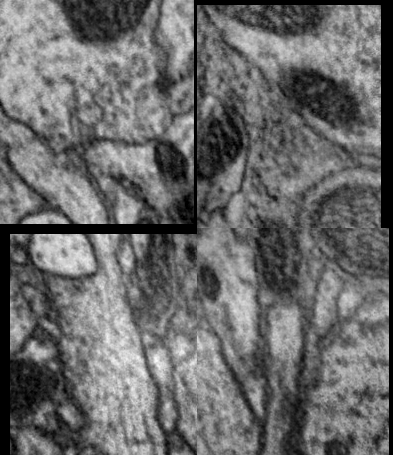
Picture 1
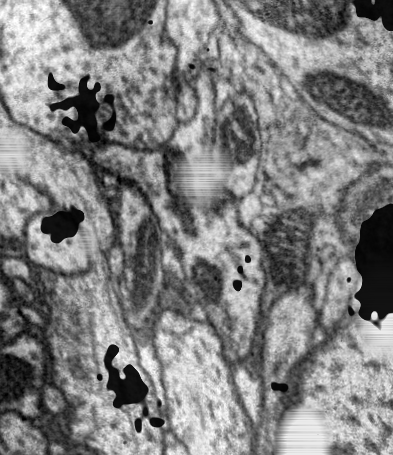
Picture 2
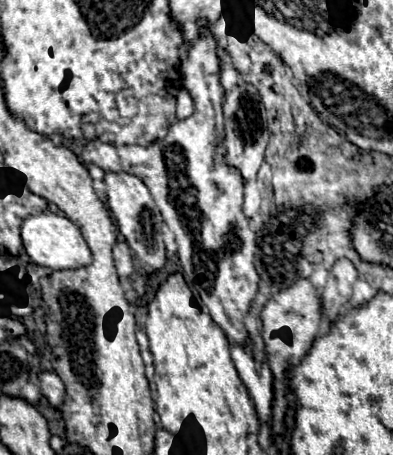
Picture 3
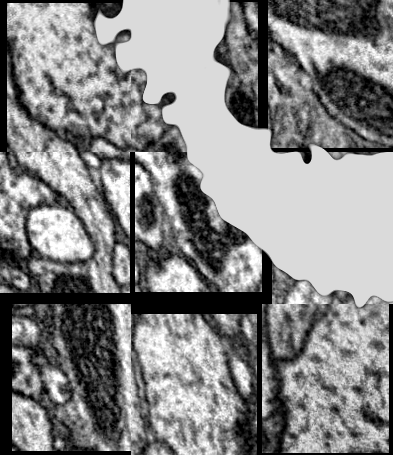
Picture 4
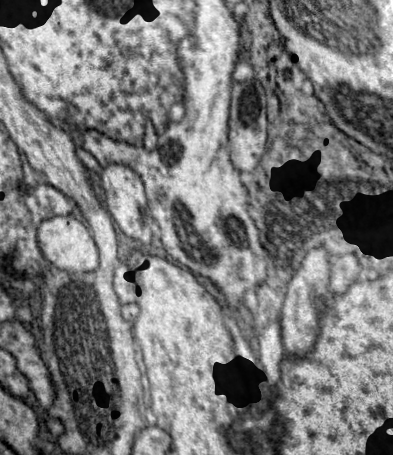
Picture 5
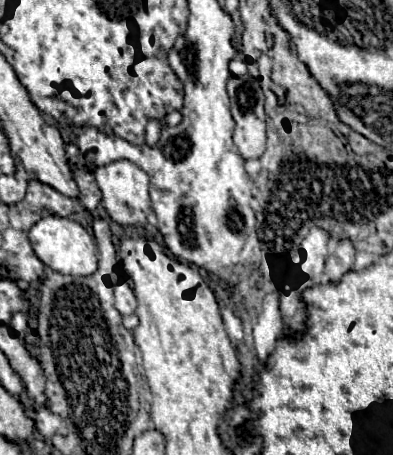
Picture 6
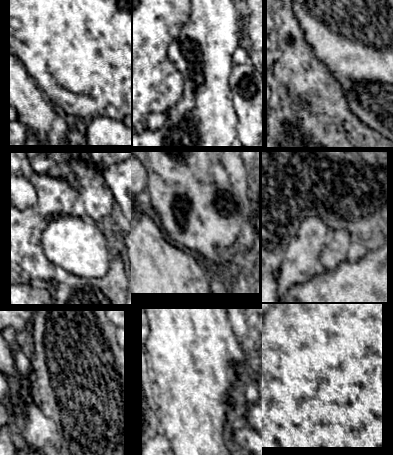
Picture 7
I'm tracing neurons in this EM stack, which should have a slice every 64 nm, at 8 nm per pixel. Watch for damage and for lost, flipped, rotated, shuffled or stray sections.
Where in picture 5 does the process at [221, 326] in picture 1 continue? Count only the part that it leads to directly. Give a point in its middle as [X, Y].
[195, 197]

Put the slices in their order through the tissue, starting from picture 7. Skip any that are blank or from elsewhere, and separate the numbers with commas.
7, 6, 5, 4, 3, 2, 1

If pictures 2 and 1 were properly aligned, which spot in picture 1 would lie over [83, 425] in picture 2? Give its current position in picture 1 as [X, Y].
[91, 431]

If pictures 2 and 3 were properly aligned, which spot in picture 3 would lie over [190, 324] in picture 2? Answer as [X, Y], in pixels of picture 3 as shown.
[189, 316]

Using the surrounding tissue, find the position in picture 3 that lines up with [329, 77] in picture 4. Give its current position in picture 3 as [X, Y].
[323, 82]

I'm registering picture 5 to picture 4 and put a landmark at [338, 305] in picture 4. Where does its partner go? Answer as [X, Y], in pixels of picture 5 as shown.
[349, 311]

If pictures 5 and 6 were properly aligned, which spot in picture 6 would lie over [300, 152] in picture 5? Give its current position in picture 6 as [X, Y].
[297, 144]

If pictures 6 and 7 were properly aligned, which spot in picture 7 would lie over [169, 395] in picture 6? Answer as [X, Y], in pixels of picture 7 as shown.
[179, 400]

